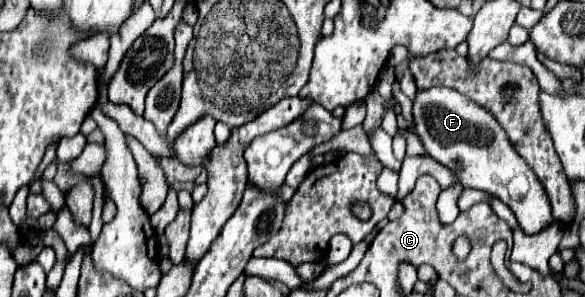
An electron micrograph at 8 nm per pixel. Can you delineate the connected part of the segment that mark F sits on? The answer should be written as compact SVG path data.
M428 88L416 94L412 116L414 134L420 138L426 152L454 172L464 188L482 190L504 202L514 212L526 236L540 234L554 224L552 206L544 186L510 146L508 136L488 110L452 88Z

